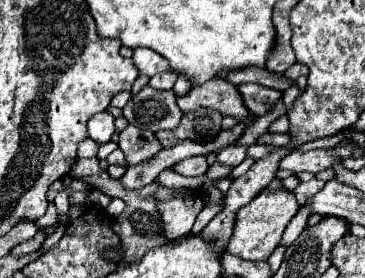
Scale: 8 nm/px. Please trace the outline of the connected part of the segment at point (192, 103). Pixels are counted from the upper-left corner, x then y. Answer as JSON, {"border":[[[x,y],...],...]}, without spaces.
{"border":[[[210,80],[202,86],[192,86],[188,94],[178,96],[178,106],[182,112],[190,112],[196,108],[214,108],[224,116],[234,116],[238,122],[246,122],[252,114],[242,104],[238,90],[234,84],[224,80]]]}

